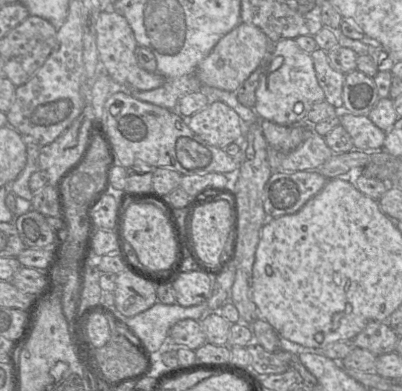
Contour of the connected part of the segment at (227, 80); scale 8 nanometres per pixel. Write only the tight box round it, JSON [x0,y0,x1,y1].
[196,23,272,93]

